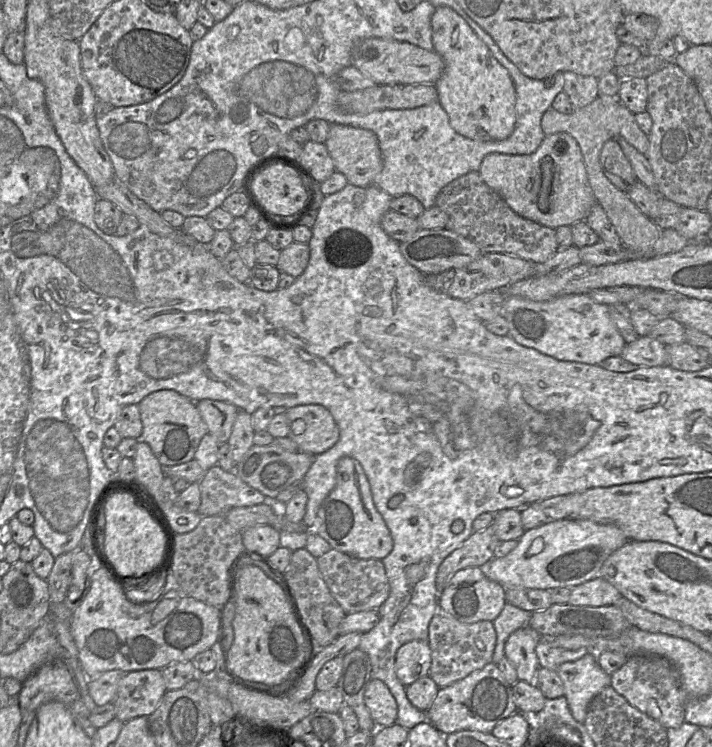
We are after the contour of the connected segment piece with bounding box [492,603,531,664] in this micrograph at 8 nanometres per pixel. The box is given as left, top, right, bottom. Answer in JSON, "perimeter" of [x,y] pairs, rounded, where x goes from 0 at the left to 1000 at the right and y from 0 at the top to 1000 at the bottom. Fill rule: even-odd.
{"perimeter":[[[711,807],[701,823],[691,831],[697,846],[697,862],[691,886],[699,889],[709,880],[709,859],[722,845],[742,837],[746,821]]]}

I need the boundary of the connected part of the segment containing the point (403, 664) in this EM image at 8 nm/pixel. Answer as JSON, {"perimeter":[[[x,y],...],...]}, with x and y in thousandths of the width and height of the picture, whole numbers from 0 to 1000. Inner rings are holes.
{"perimeter":[[[574,858],[556,873],[555,901],[569,920],[600,905],[604,892],[605,871],[600,858]]]}

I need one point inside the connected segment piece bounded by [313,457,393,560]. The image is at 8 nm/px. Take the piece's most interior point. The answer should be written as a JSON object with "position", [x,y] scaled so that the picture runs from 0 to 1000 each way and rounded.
{"position":[489,695]}

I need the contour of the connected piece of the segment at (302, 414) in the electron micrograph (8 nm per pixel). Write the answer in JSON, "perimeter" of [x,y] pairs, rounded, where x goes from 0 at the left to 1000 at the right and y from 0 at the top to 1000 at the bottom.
{"perimeter":[[[449,541],[420,542],[403,548],[406,582],[419,597],[419,605],[449,609],[461,604],[476,589],[478,578],[463,550]]]}

